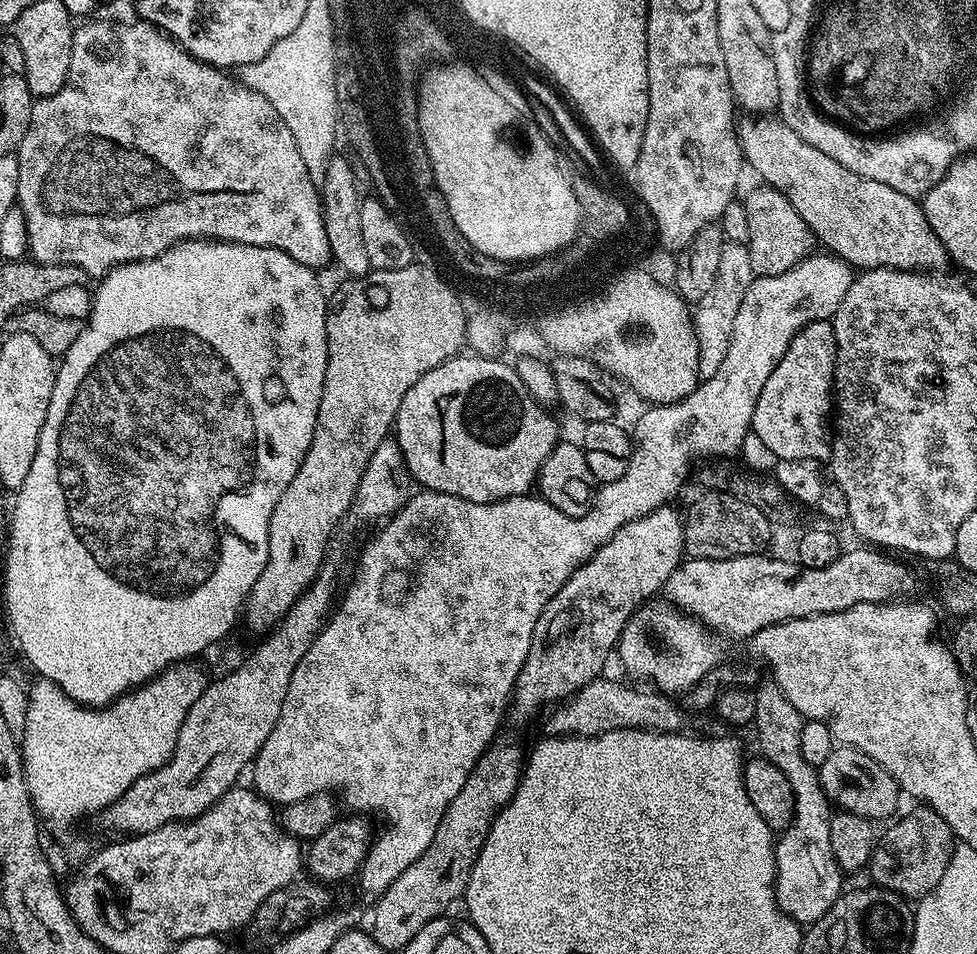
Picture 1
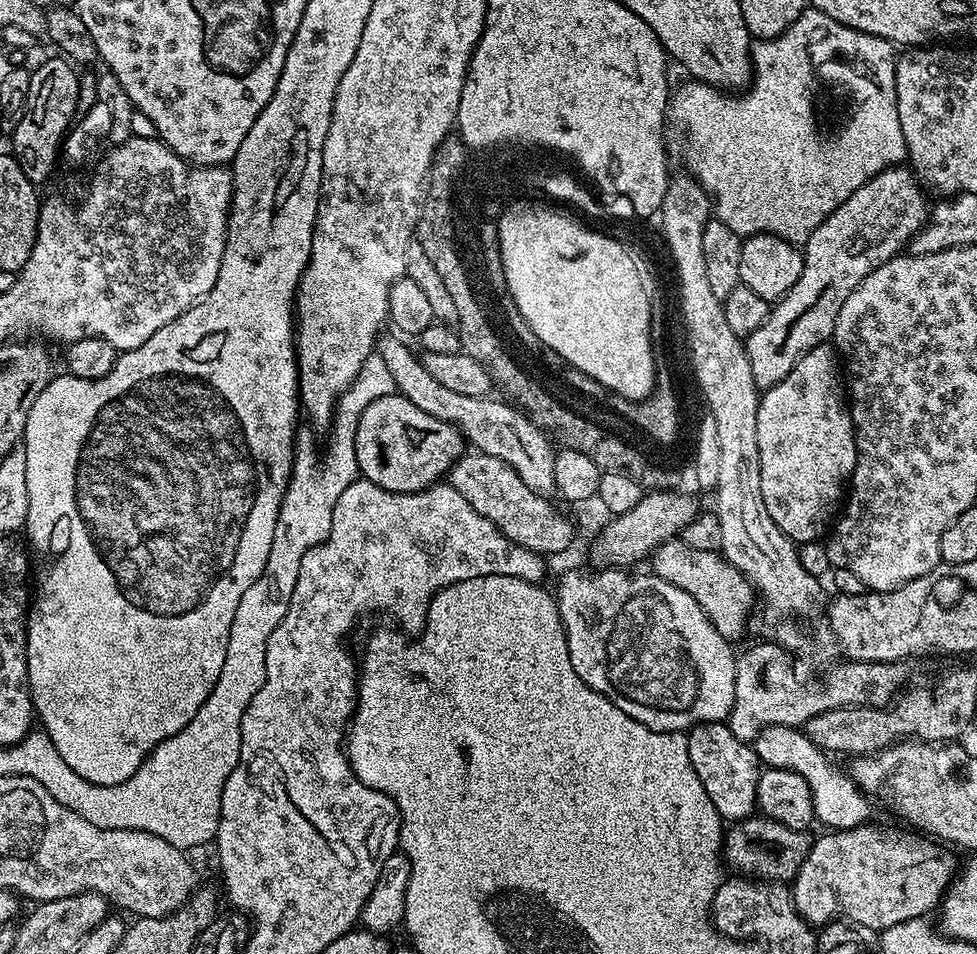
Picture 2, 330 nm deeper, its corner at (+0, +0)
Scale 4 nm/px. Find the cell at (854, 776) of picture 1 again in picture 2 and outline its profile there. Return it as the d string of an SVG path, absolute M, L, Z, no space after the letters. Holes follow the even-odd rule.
M753 814L745 820L737 820L724 833L724 843L722 845L722 860L725 865L733 868L733 873L743 874L748 878L759 878L764 882L791 882L796 878L796 872L806 862L806 854L810 854L813 837L807 831L795 832L782 822L774 822L769 816L763 814Z

